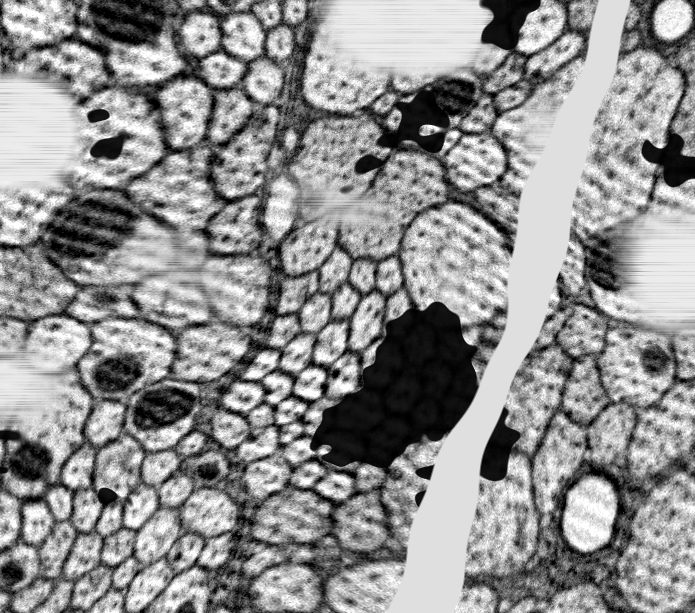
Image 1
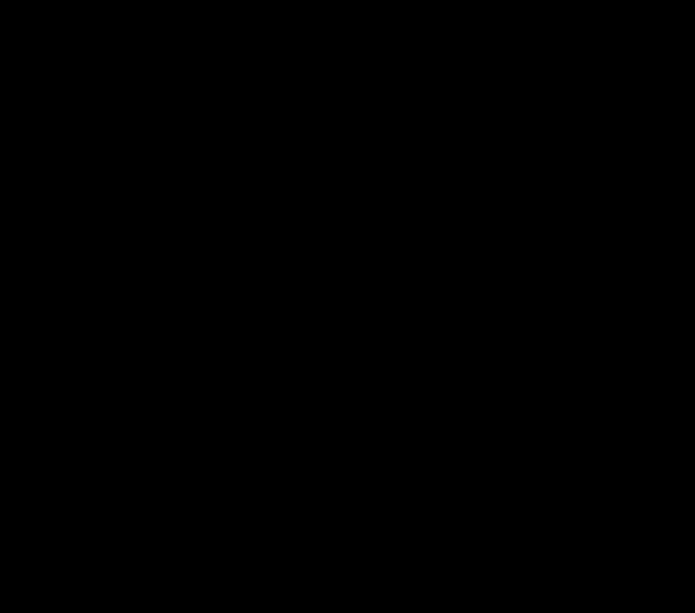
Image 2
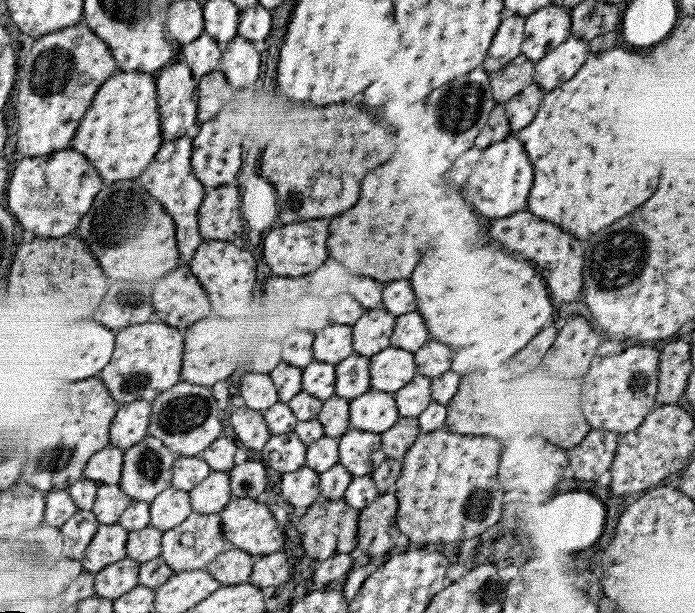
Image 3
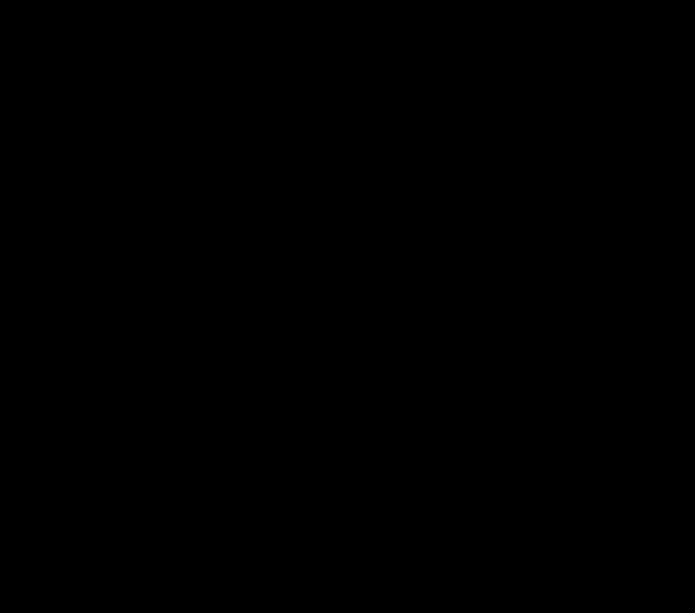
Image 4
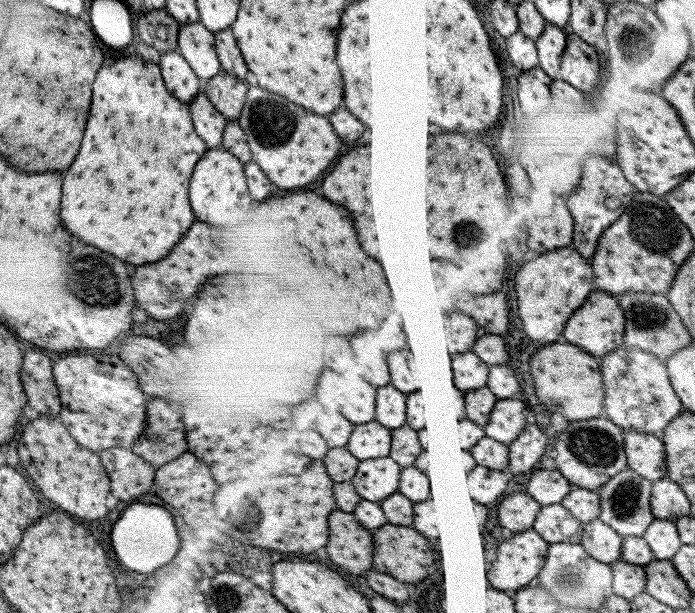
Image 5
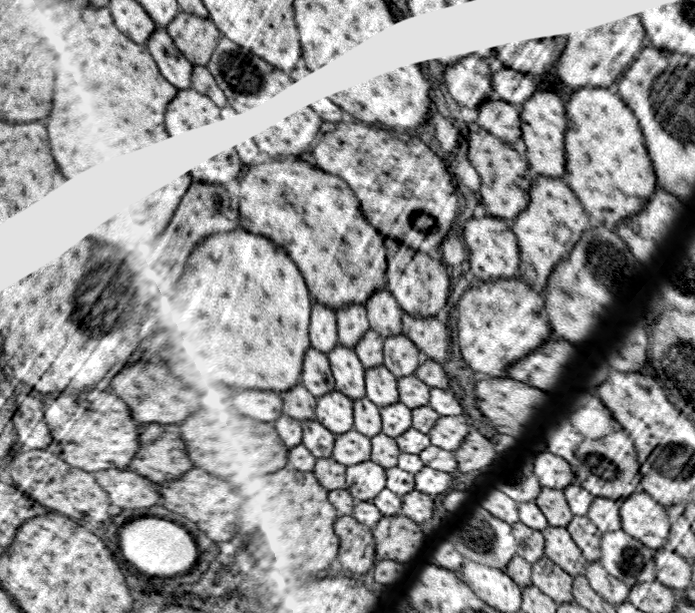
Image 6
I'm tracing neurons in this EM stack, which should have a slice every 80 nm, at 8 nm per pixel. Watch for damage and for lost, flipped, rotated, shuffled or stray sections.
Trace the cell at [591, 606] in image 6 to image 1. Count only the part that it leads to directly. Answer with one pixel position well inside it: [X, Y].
[59, 601]

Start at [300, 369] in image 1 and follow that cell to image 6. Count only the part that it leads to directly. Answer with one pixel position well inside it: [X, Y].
[411, 393]

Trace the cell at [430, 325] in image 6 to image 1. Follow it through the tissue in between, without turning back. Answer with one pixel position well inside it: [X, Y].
[294, 294]

